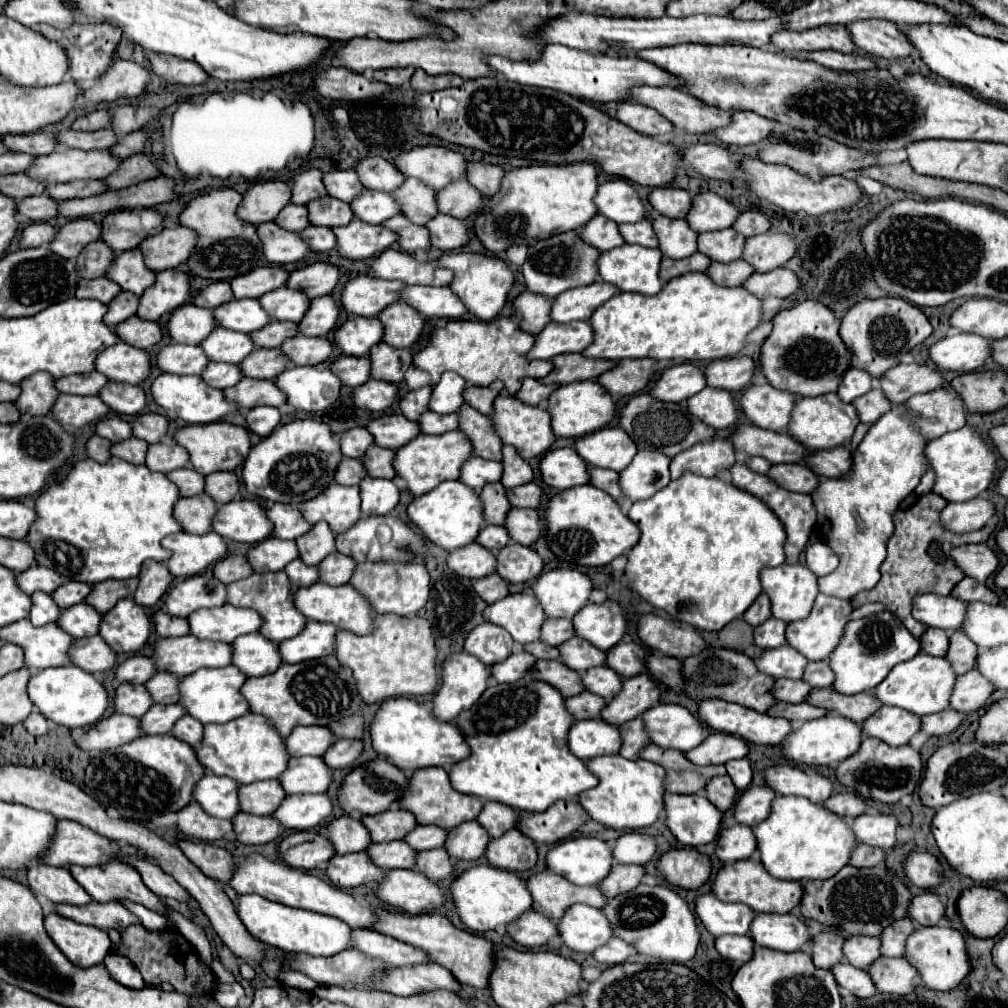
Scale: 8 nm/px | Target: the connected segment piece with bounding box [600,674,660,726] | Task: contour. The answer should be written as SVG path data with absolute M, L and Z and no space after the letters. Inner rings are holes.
M648 674L626 678L622 692L618 692L618 696L606 704L606 708L600 712L600 718L612 726L620 726L626 720L642 716L658 700L660 690Z

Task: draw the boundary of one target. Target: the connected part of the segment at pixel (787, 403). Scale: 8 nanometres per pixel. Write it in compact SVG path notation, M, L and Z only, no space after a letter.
M770 384L750 386L740 398L740 410L744 410L752 424L774 432L784 432L786 424L790 422L794 400L794 394L776 390Z

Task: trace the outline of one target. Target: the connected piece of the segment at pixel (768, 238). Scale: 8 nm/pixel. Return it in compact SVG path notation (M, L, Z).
M766 232L760 236L746 238L742 260L746 260L756 272L770 272L784 266L796 252L796 242L788 234Z

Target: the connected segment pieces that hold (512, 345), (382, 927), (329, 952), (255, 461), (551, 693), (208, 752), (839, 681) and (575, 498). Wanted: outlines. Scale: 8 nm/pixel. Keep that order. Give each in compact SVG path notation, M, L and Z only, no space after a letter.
M508 316L508 318L494 318L490 322L482 322L482 320L450 320L444 328L434 328L430 332L428 344L424 350L420 350L418 354L414 354L414 366L420 370L426 370L430 374L430 380L436 384L442 376L442 372L452 370L458 376L462 376L466 380L468 386L490 386L494 380L502 380L504 388L514 396L520 390L520 380L530 376L530 378L544 378L550 370L552 364L546 360L528 360L526 352L530 350L530 346L534 346L534 336L528 332L522 332L518 328L518 318Z
M378 910L378 922L374 924L374 930L392 936L396 940L402 940L406 944L412 944L416 948L422 948L430 956L430 960L448 968L458 982L474 988L488 988L488 978L496 968L494 944L482 936L454 928L446 916L440 914L410 916L410 914L390 912L390 910Z
M258 894L240 896L238 916L254 938L274 948L282 948L284 952L306 952L310 956L334 956L342 950L352 948L352 942L350 942L352 930L342 920L316 914L316 912L308 912L308 910L290 908L278 902L270 902Z
M294 420L278 426L268 438L260 440L242 466L242 482L246 490L262 500L284 502L298 506L334 482L334 472L342 460L340 444L324 422L316 420Z
M528 674L512 684L490 684L490 688L486 688L486 692L478 698L478 704L474 704L470 712L462 712L454 724L470 746L470 756L454 764L448 772L452 788L460 794L472 794L480 800L494 800L518 812L544 812L556 800L576 798L580 792L598 784L586 764L568 750L566 736L574 724L574 718L566 710L564 698L556 688L546 682L532 680Z
M252 712L226 724L206 724L204 736L196 746L196 756L206 770L218 776L228 776L238 784L252 784L258 780L278 778L286 770L290 758L284 748L282 736L272 728L272 724L264 716Z
M884 610L876 612L868 618L860 620L850 620L844 628L844 634L830 654L830 668L834 672L834 684L832 688L842 694L860 694L860 692L870 692L876 688L888 672L894 668L894 664L906 662L914 658L920 652L920 642L900 624L900 620Z
M590 484L554 494L546 504L544 518L546 544L552 554L562 562L574 562L580 566L604 566L616 556L626 554L640 536L638 526L634 526L632 520L620 512L618 502Z

